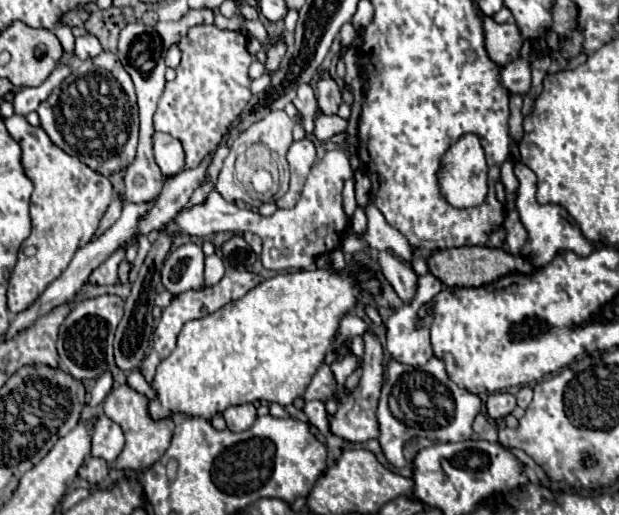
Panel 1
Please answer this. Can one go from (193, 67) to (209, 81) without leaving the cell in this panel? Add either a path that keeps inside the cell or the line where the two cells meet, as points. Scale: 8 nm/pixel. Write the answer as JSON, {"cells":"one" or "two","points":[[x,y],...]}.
{"cells":"one","points":[[203,72]]}

